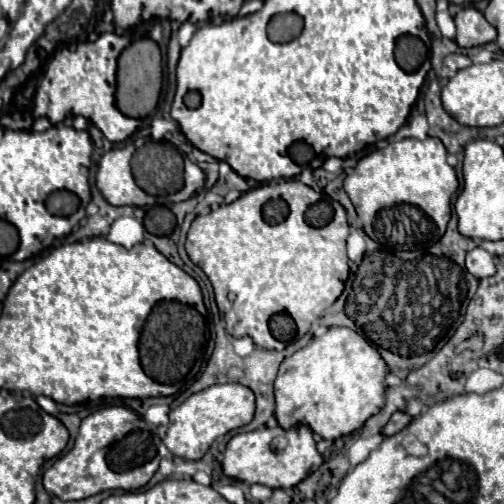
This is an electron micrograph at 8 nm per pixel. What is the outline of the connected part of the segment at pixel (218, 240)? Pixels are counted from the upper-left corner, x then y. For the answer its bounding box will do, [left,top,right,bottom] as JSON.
[186,181,350,351]

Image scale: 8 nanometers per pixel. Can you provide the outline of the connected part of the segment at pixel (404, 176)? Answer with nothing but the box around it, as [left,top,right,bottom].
[344,137,458,241]

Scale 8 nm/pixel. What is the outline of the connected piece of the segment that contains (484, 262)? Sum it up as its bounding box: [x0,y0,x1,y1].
[466,247,496,279]

